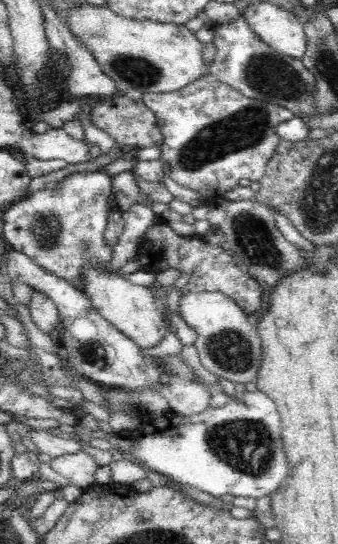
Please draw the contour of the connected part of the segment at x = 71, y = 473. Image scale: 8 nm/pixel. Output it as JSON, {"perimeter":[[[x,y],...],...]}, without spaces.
{"perimeter":[[[84,451],[51,458],[49,464],[76,487],[90,487],[95,484],[94,475],[99,465],[94,457]]]}

